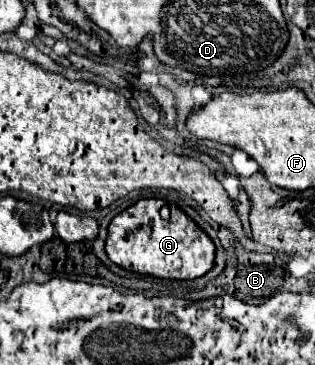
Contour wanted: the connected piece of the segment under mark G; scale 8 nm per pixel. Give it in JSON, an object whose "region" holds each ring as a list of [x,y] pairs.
{"region":[[[141,199],[135,205],[119,213],[111,225],[105,243],[107,257],[123,269],[155,275],[159,279],[197,279],[213,269],[215,245],[211,237],[177,205],[171,205],[171,219],[163,221],[159,209],[163,199]]]}

